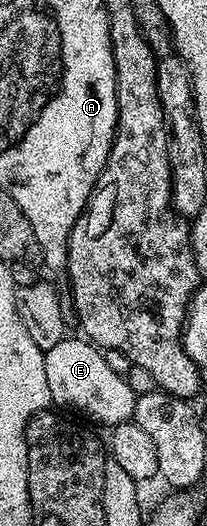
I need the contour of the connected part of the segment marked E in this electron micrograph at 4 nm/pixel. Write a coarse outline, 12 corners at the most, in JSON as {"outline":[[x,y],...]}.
{"outline":[[88,339],[45,350],[52,404],[106,427],[130,420],[137,393]]}

